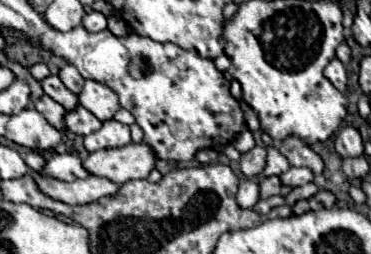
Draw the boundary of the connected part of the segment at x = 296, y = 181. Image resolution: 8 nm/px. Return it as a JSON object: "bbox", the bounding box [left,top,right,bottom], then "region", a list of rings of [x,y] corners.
{"bbox":[279,168,313,188],"region":[[[289,168],[289,170],[283,172],[279,178],[281,178],[281,184],[283,184],[283,186],[295,188],[295,186],[303,186],[303,184],[311,182],[311,180],[313,180],[313,172],[307,170],[307,168]]]}

